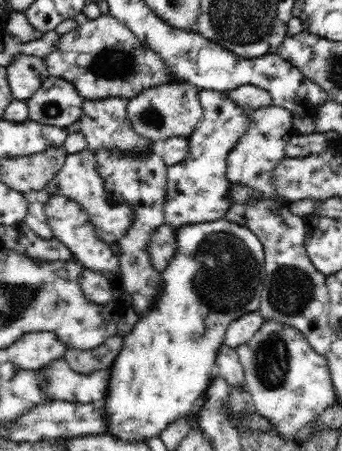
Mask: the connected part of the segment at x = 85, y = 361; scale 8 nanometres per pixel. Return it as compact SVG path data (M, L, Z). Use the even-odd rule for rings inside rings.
M117 333L90 350L66 348L63 358L73 371L87 375L94 371L108 369L122 347L123 336Z

